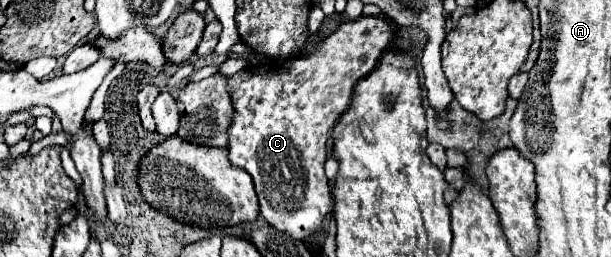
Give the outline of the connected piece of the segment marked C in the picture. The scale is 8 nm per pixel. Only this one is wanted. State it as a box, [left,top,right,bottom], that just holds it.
[229,17,395,239]

